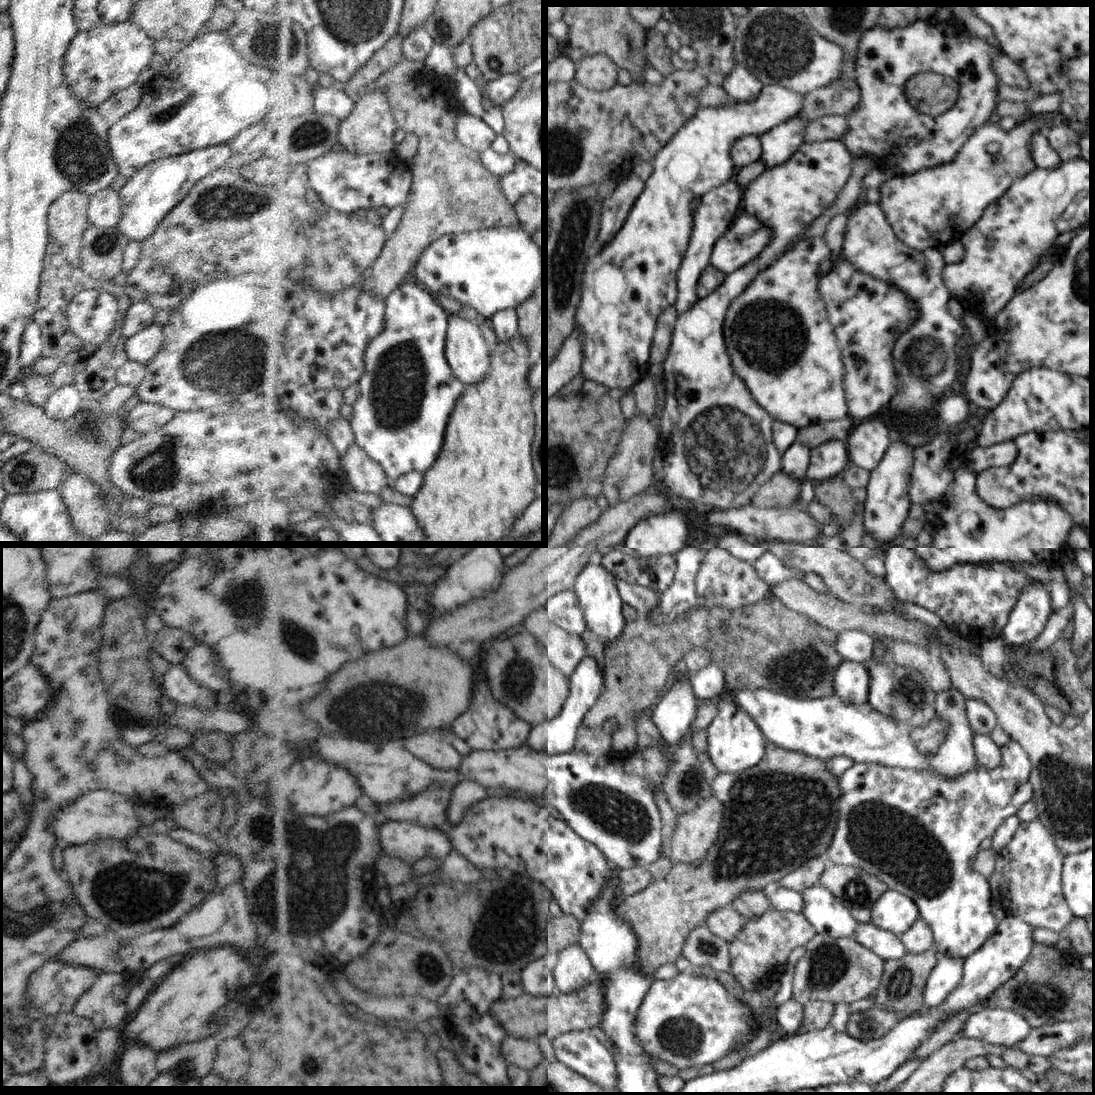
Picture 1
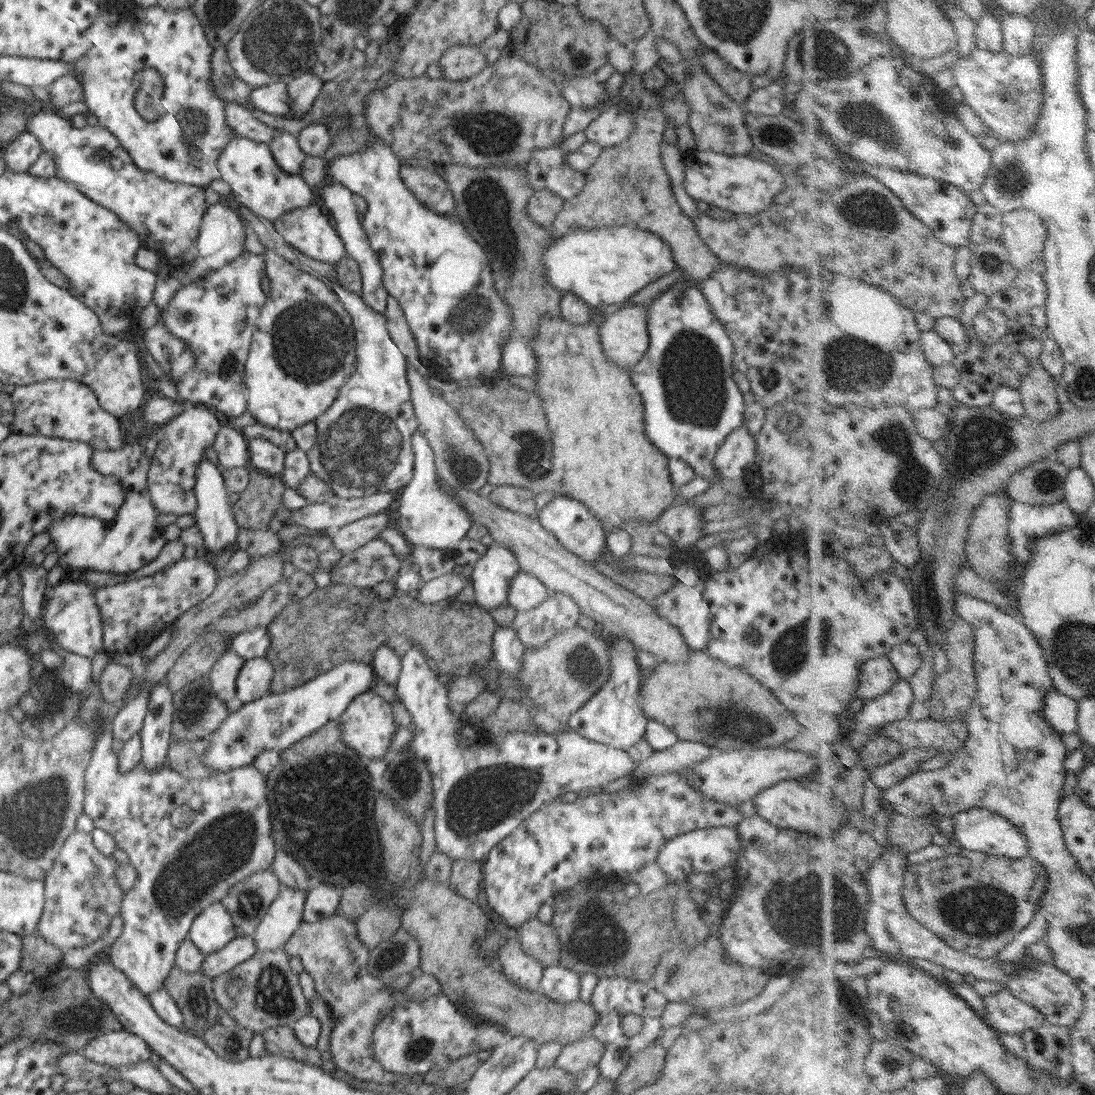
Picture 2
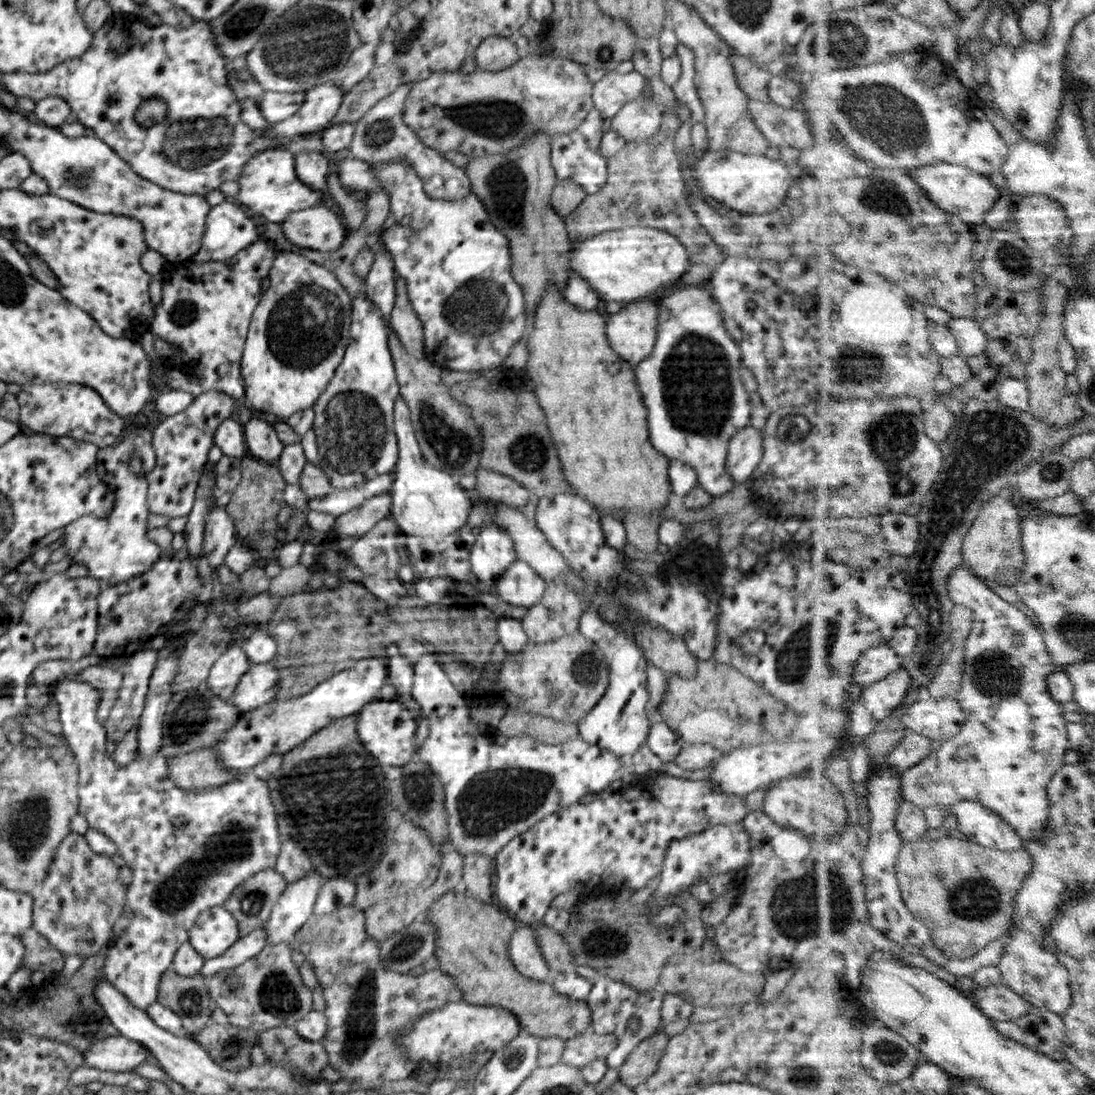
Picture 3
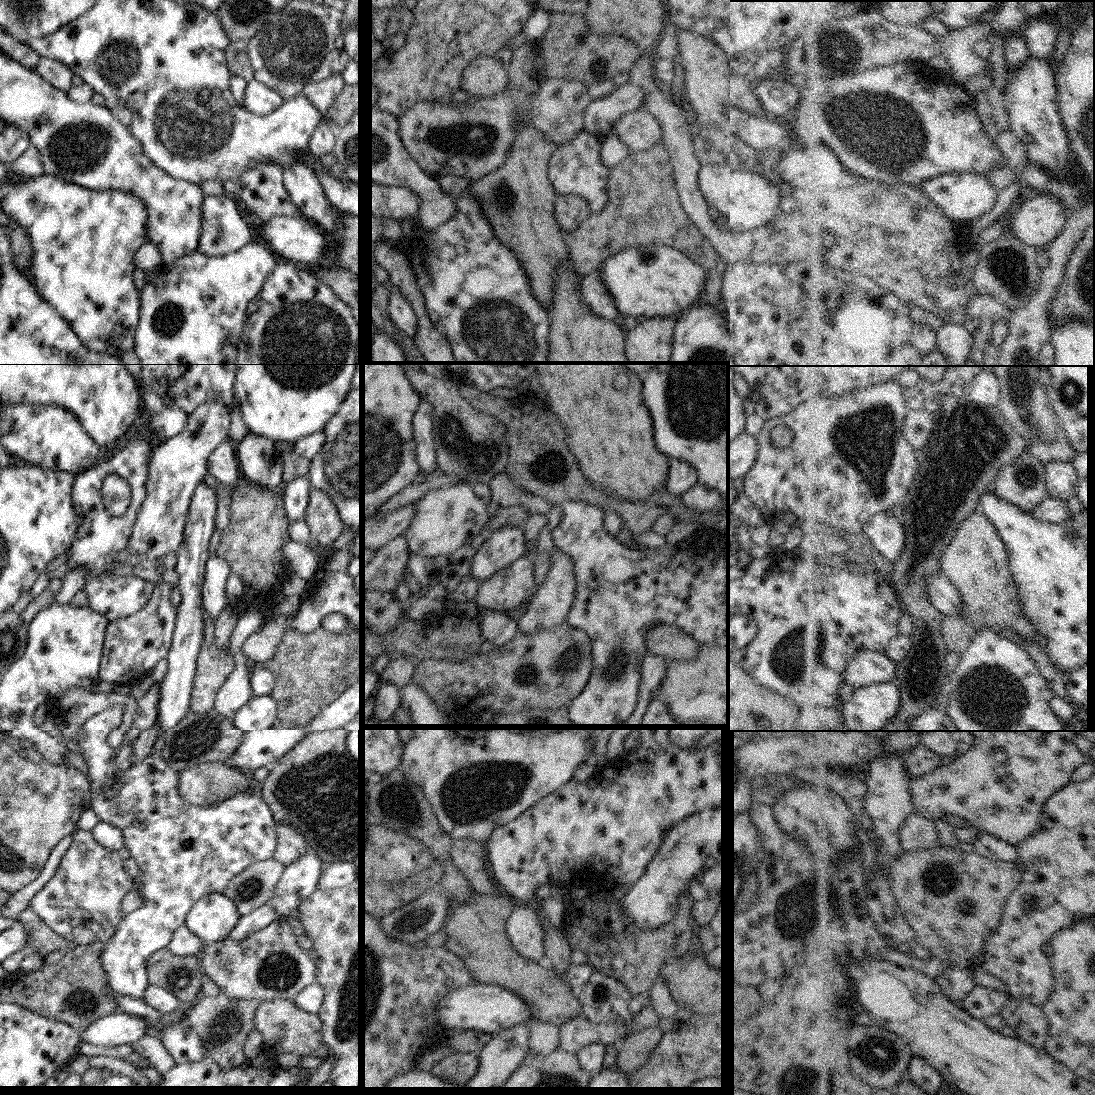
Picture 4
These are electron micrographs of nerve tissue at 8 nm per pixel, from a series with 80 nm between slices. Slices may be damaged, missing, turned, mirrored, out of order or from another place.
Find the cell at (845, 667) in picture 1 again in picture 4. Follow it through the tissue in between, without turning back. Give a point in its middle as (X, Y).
(257, 717)

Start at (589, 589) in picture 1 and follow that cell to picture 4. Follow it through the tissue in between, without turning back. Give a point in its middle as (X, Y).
(504, 546)

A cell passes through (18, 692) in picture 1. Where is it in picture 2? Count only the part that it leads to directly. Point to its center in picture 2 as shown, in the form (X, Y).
(1064, 712)

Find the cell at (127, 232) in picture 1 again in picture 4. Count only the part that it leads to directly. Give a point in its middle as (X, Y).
(967, 196)

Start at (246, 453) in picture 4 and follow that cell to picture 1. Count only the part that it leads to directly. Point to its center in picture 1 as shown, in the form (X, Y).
(829, 460)

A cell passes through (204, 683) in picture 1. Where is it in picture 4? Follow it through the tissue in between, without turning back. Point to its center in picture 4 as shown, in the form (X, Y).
(869, 669)

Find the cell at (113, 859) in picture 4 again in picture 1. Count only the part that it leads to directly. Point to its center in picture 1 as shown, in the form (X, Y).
(1026, 874)

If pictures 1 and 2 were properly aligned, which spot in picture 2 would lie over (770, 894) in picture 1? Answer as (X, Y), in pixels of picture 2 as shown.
(327, 902)

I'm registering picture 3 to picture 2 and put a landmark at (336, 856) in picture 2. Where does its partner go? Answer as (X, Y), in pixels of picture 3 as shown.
(345, 856)

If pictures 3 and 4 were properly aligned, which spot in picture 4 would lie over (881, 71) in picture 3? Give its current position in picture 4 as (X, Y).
(875, 77)

